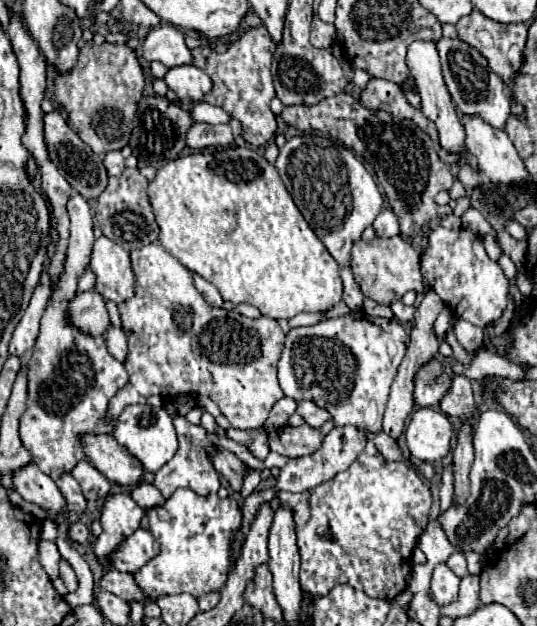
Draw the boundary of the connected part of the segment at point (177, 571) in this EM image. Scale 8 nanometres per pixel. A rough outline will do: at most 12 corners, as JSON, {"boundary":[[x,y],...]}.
{"boundary":[[176,490],[148,510],[150,598],[224,586],[236,500]]}

